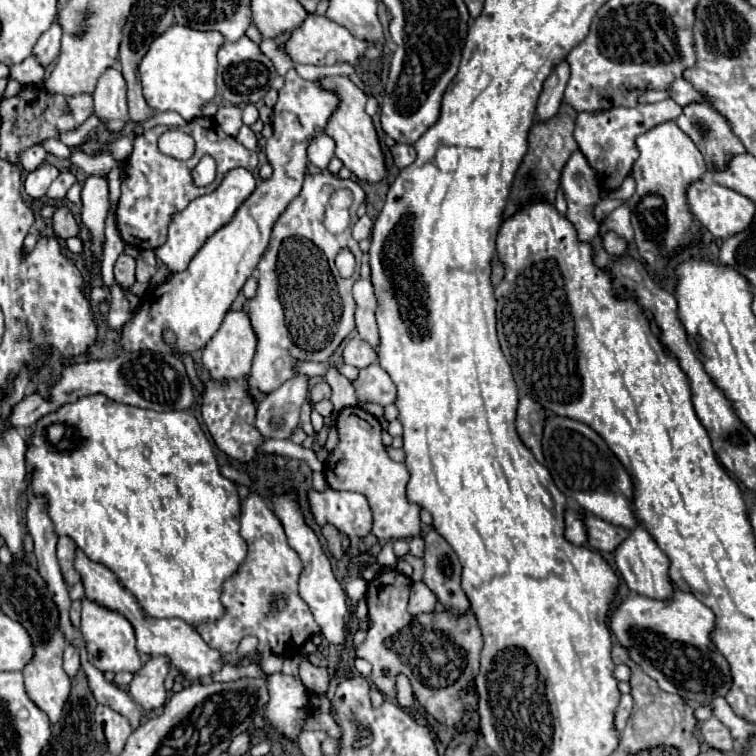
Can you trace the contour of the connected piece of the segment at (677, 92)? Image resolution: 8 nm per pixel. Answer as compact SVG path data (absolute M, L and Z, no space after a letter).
M680 79L680 81L674 81L674 85L668 89L670 91L670 95L672 95L672 99L678 103L678 105L690 105L690 103L696 103L696 101L700 101L700 103L708 103L708 97L704 97L698 89L692 89L692 83L690 81L684 81L684 79Z

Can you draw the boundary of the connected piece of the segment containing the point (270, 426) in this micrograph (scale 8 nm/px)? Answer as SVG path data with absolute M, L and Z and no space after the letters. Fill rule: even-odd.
M296 375L288 379L280 389L266 395L258 405L256 427L264 437L274 439L292 439L302 445L306 435L300 429L300 407L308 395L308 375ZM296 429L296 431L294 431Z

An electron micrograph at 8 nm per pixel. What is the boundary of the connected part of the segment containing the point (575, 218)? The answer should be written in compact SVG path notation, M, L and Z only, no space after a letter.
M574 151L562 171L562 189L568 201L566 217L578 229L580 241L590 241L598 233L598 221L594 219L594 205L600 201L600 189L596 183L596 173L588 165L580 151Z

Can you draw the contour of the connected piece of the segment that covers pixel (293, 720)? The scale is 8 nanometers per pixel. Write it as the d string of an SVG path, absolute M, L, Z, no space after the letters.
M274 673L268 677L270 701L266 705L266 719L282 735L296 739L302 723L308 717L308 689L292 675Z

